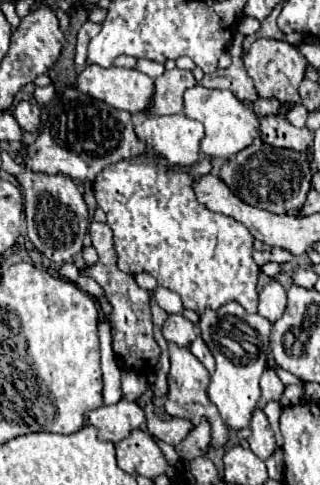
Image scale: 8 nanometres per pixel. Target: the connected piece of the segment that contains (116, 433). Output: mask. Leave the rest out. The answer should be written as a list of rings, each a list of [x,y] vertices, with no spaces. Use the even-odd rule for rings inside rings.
[[[121,399],[117,405],[103,405],[85,415],[85,421],[99,429],[99,441],[119,443],[131,433],[131,429],[145,429],[143,409],[127,399]]]

